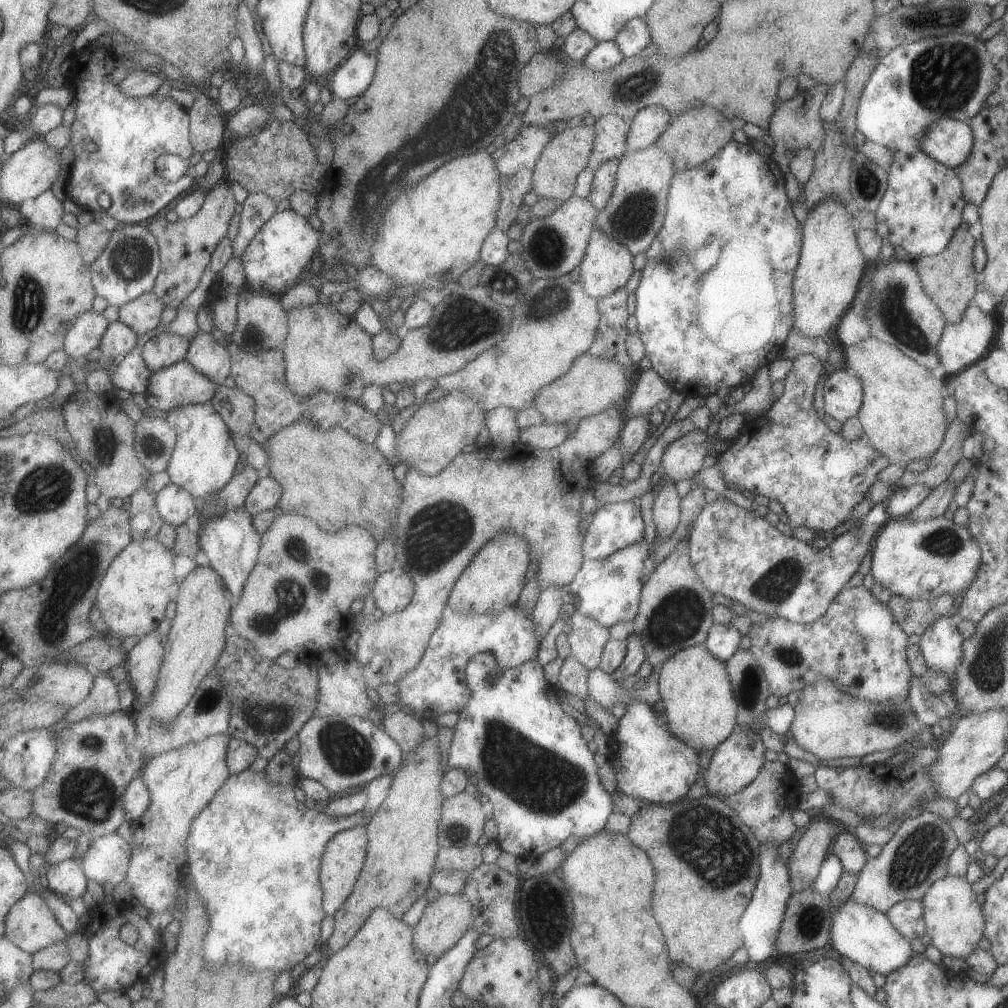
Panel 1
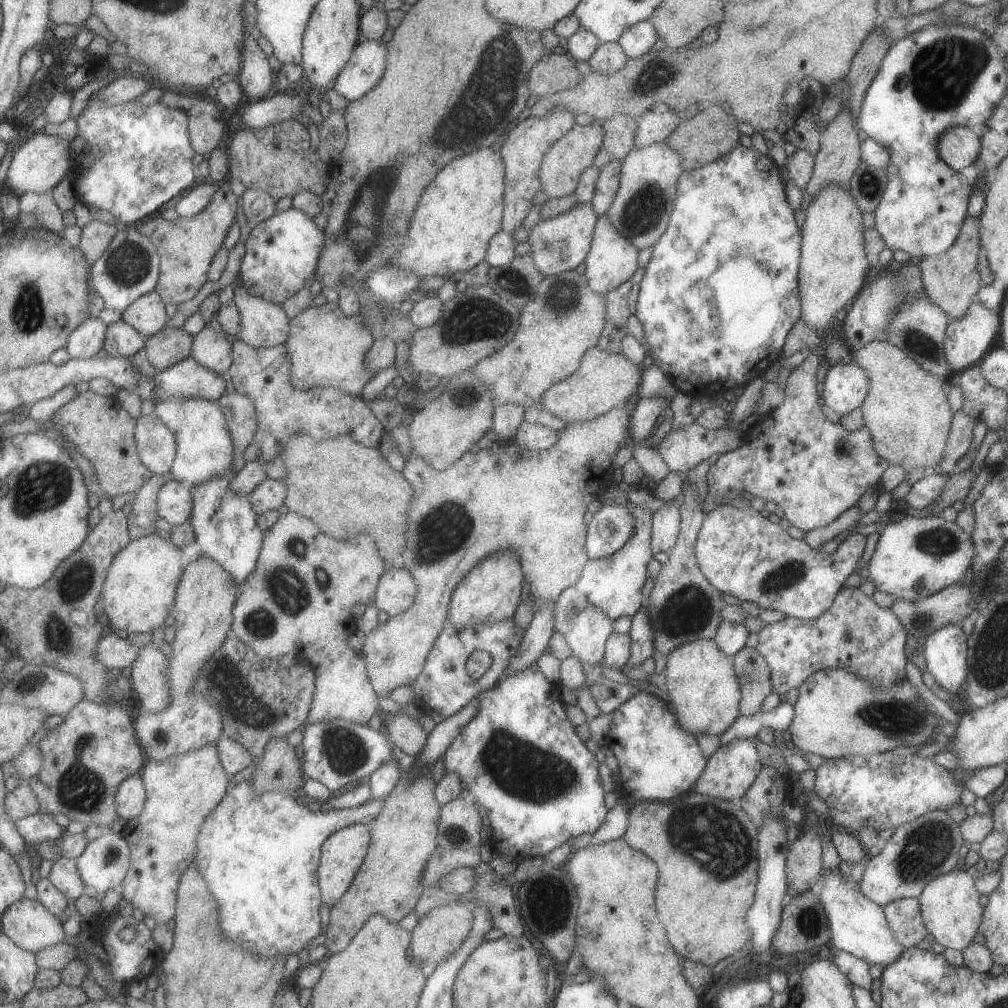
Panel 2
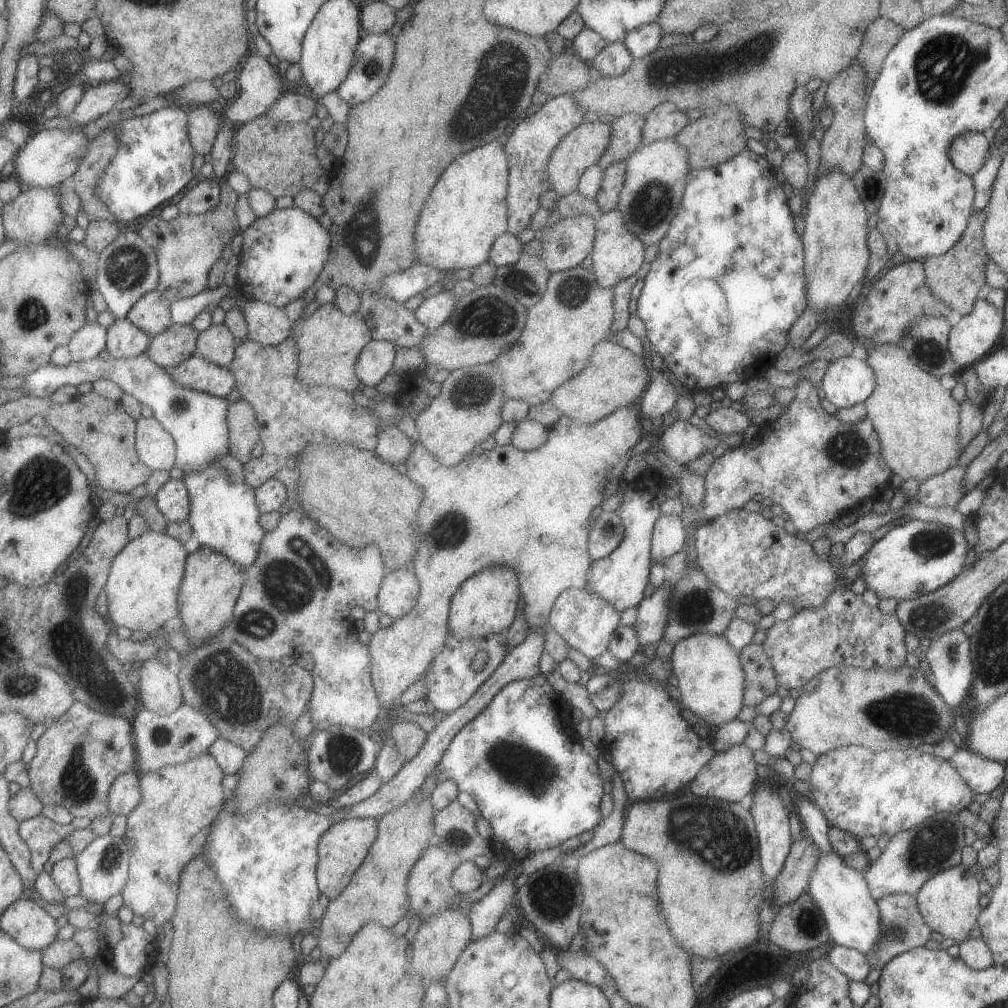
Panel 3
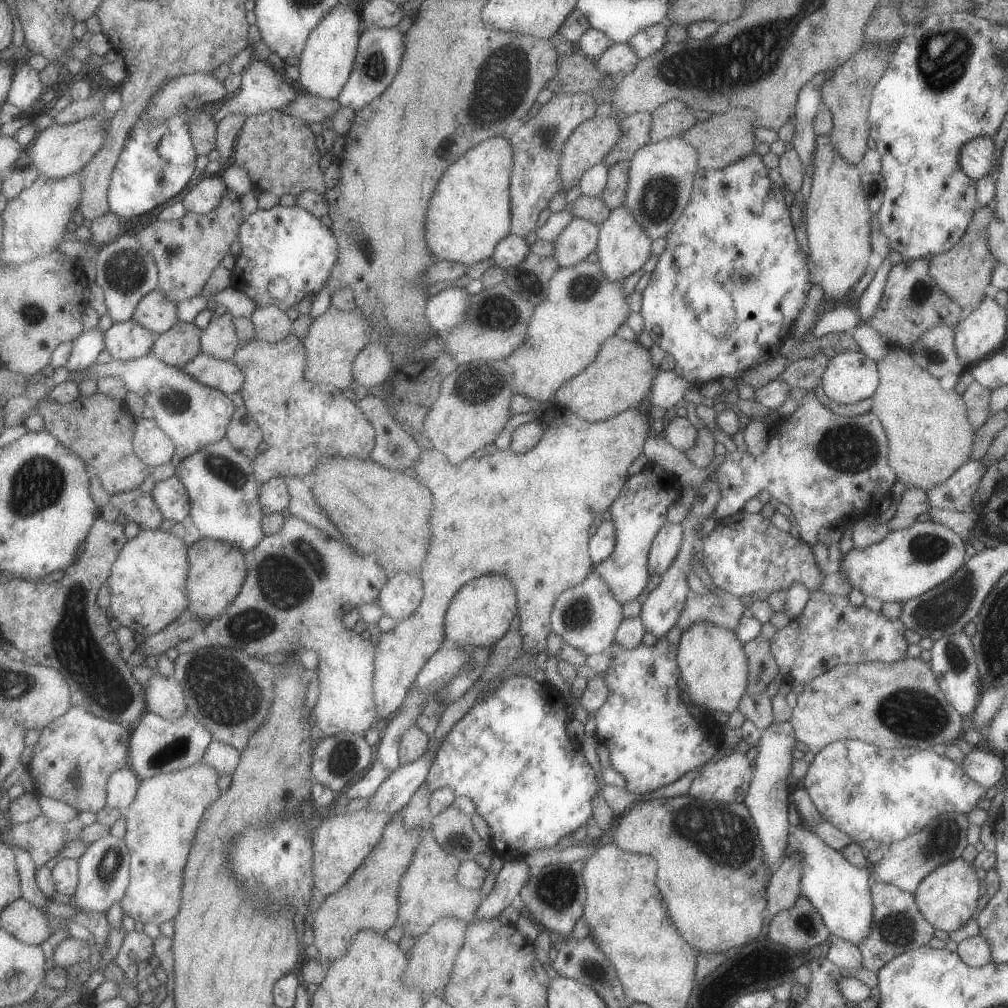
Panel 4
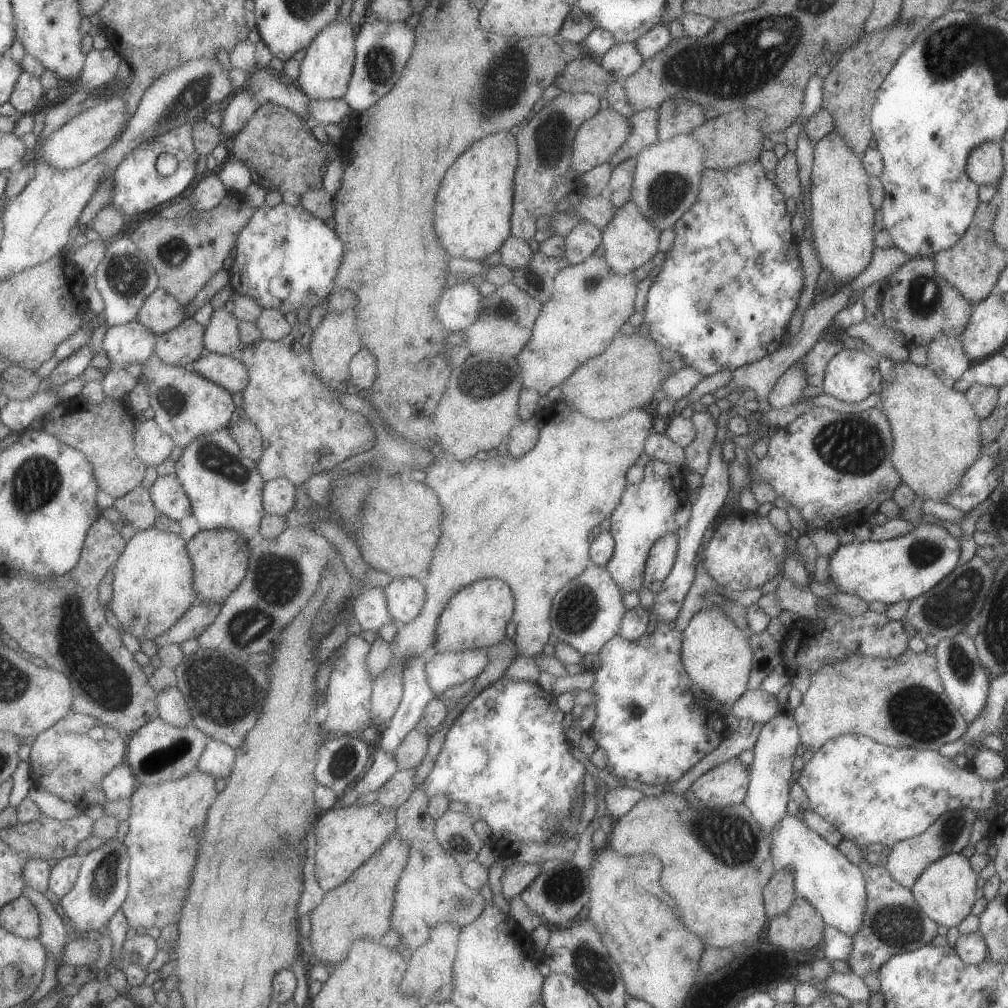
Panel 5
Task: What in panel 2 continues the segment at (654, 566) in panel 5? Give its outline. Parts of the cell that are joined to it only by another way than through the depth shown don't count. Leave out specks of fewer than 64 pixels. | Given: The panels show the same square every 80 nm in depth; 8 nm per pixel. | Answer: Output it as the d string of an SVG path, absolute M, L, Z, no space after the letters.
M664 505L652 514L650 549L652 554L665 552L676 543L680 531L678 508Z

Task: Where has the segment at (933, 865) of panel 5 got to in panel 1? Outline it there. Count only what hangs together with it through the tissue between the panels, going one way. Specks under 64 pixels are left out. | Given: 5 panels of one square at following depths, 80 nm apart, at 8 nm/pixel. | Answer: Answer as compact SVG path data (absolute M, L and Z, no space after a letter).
M945 875L935 880L922 896L923 920L925 933L933 945L942 955L965 958L969 952L977 947L978 940L983 937L984 918L982 907L975 899L976 894L971 891L965 877Z

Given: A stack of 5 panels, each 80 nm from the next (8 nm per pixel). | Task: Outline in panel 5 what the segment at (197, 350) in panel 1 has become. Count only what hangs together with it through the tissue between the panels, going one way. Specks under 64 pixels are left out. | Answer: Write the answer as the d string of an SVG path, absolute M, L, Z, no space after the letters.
M224 306L217 309L206 328L204 341L207 352L240 357L244 347L240 337L240 321L241 318L233 310L229 311Z

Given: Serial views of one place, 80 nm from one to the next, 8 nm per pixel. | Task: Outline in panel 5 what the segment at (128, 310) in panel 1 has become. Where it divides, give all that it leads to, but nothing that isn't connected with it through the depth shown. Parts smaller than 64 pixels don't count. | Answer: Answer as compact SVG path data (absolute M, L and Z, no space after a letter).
M161 287L147 297L138 316L139 321L159 336L177 328L187 318L186 306Z

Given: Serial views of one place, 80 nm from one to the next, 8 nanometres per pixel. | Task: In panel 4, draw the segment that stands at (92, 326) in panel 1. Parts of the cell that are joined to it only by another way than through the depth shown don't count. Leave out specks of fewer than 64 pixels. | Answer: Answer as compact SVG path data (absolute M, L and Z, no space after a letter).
M98 328L85 331L74 340L74 349L65 368L71 373L83 373L97 362L106 348L105 332Z

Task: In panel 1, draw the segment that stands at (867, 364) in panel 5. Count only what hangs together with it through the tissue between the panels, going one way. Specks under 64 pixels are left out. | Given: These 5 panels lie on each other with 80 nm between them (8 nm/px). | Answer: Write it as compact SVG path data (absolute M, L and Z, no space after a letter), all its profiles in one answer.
M849 368L832 370L823 384L824 412L841 424L858 414L862 403L862 386Z

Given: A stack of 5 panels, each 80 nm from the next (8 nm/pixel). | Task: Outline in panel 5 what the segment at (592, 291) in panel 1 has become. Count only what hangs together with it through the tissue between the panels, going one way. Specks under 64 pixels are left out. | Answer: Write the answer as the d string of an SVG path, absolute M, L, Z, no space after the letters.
M631 199L614 212L614 217L601 232L603 232L601 242L603 256L613 273L624 275L634 272L638 266L650 261L658 251L660 237L658 228L641 214L639 207Z

